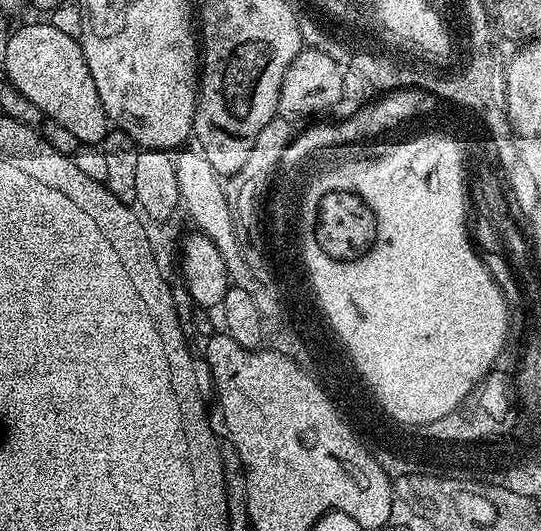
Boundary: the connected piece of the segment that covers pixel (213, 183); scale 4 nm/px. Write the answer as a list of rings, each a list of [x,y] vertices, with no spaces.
[[[193,150],[176,157],[176,178],[180,203],[186,210],[194,226],[200,233],[213,240],[214,246],[221,253],[221,260],[225,263],[225,270],[231,286],[239,287],[248,292],[249,296],[258,299],[260,284],[255,279],[249,264],[246,262],[246,253],[242,241],[236,233],[232,214],[230,212],[224,185],[220,175],[216,173],[202,153]]]

